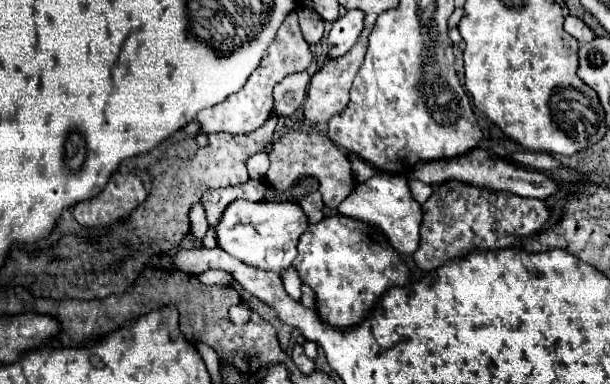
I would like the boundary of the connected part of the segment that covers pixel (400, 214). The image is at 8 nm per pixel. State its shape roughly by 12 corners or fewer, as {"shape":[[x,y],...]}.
{"shape":[[376,172],[338,212],[384,230],[414,254],[422,206],[400,174]]}

